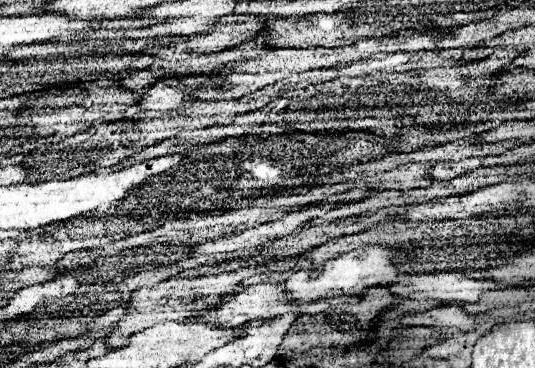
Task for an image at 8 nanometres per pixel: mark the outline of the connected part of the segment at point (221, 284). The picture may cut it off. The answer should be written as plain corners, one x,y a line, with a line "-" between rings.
294,259
280,260
268,265
257,265
255,267
240,268
230,273
220,273
210,276
196,278
176,278
158,283
152,287
142,287
131,293
131,301
126,308
126,314
122,316
120,322
116,322
116,332
112,332
106,342
112,348
120,348
128,344
128,338
144,328
150,328
154,324
167,321
181,322
187,318
196,317
199,312
214,306
221,296
237,294
243,290
239,285
243,279
257,273
266,271
284,272
294,267

